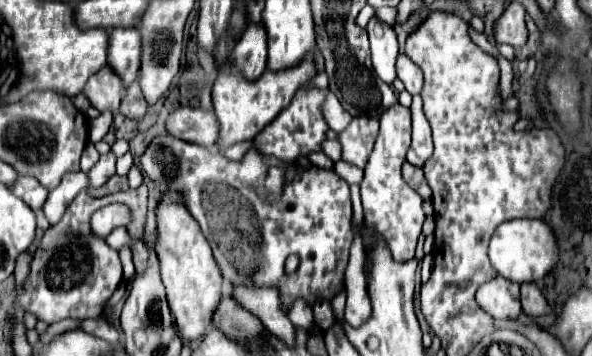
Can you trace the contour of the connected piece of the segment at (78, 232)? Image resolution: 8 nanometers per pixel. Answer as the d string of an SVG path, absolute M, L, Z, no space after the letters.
M142 184L137 190L125 190L117 194L109 194L103 198L91 198L85 190L69 204L69 212L61 218L59 224L45 230L39 250L31 262L31 274L25 282L25 292L21 294L21 308L25 312L33 312L39 320L53 324L65 318L85 320L85 318L99 318L103 312L105 302L117 290L123 272L117 250L109 248L103 238L93 238L89 232L89 218L95 210L105 204L121 202L127 204L133 212L132 233L136 239L144 234L147 207L148 188Z

